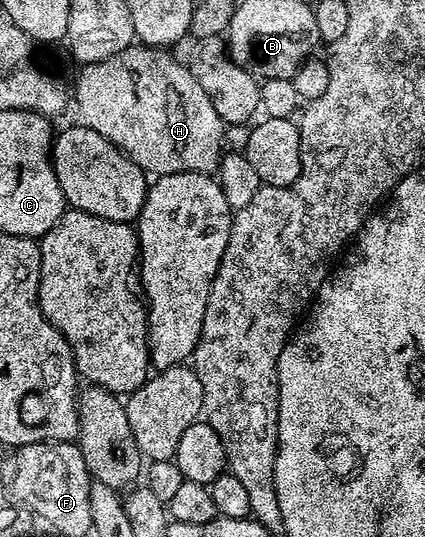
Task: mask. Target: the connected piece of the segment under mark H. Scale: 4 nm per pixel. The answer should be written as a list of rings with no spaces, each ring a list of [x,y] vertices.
[[[133,46],[122,50],[118,54],[114,54],[105,60],[99,60],[93,64],[85,64],[79,70],[80,77],[76,80],[76,92],[74,88],[74,108],[80,111],[79,119],[90,130],[98,130],[98,134],[102,134],[102,138],[106,138],[114,146],[118,146],[133,160],[139,168],[144,169],[145,173],[151,174],[153,177],[165,176],[166,174],[182,174],[183,172],[207,172],[215,173],[220,166],[220,158],[222,155],[222,147],[220,143],[224,140],[224,131],[226,125],[220,119],[218,110],[214,110],[214,105],[210,103],[210,98],[206,94],[206,90],[202,90],[202,86],[198,86],[198,78],[194,78],[191,67],[187,63],[179,64],[172,57],[171,51],[163,48],[150,48],[147,46]]]

